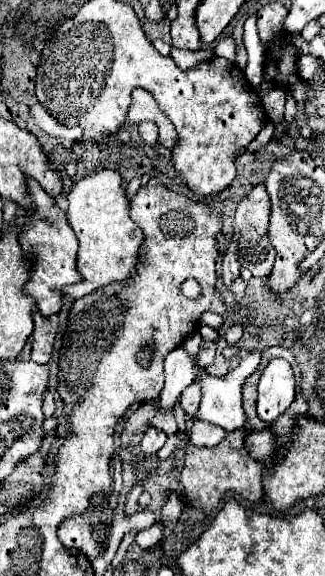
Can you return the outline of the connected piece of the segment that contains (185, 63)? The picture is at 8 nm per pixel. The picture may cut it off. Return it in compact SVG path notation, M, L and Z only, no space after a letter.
M174 49L170 53L170 57L176 61L176 65L180 69L194 69L202 61L208 61L212 55L214 55L214 51L210 51L210 49L204 49L204 53L188 53L184 49Z

